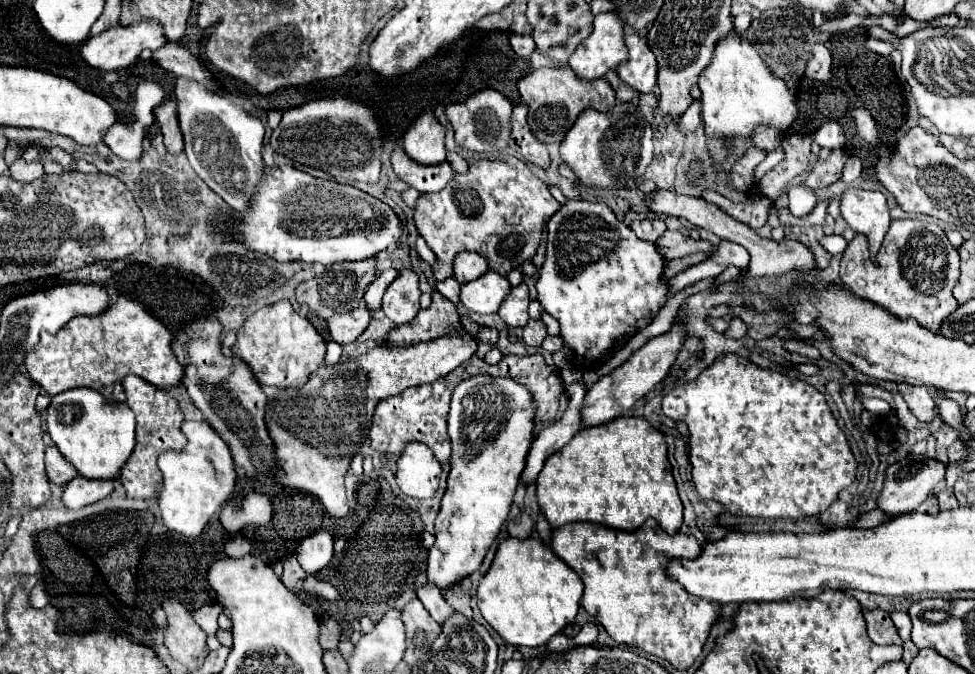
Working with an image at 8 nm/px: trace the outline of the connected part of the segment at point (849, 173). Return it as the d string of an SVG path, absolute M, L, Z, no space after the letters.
M850 155L844 165L841 180L844 182L856 180L861 175L862 171L863 166L861 160L854 155Z

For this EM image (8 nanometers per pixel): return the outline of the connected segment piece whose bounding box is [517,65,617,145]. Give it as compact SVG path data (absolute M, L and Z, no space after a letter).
M569 65L553 67L553 69L537 69L525 75L519 83L519 93L523 103L529 107L529 127L537 135L541 143L561 143L565 133L573 127L579 113L593 107L597 111L611 111L617 105L615 91L611 89L607 79L593 79L593 81L579 81Z

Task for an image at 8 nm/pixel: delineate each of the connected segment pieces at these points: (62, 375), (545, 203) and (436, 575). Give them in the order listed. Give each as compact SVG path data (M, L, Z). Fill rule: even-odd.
M119 297L101 315L73 317L57 335L41 333L41 341L25 357L29 377L41 385L47 395L57 395L75 387L91 387L109 401L125 401L123 377L133 373L149 381L157 389L179 387L185 367L171 349L173 333L149 315L137 301Z
M499 155L497 159L469 159L469 173L455 173L455 179L439 193L419 195L415 225L437 255L437 281L453 277L453 259L461 251L483 255L493 271L507 275L537 253L545 225L559 207L547 183L537 179L521 159Z
M475 375L461 381L451 397L451 411L449 411L449 437L453 445L451 455L451 473L447 483L447 493L441 501L441 511L435 521L435 545L429 549L429 563L427 563L427 581L439 587L441 591L453 587L461 579L469 577L477 571L483 563L483 557L491 543L497 539L501 525L505 523L513 495L525 467L525 457L531 447L533 439L533 417L535 405L531 401L529 391L523 385L515 383L513 379L505 377L491 377L491 375ZM491 393L507 393L505 397L493 397Z

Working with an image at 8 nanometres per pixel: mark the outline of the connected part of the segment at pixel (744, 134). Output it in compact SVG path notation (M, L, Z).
M735 33L717 43L711 65L699 77L699 87L703 91L701 99L707 147L715 167L721 167L729 159L735 141L749 141L757 127L785 131L795 123L799 113L797 91L789 89L783 79L773 77L747 39Z

